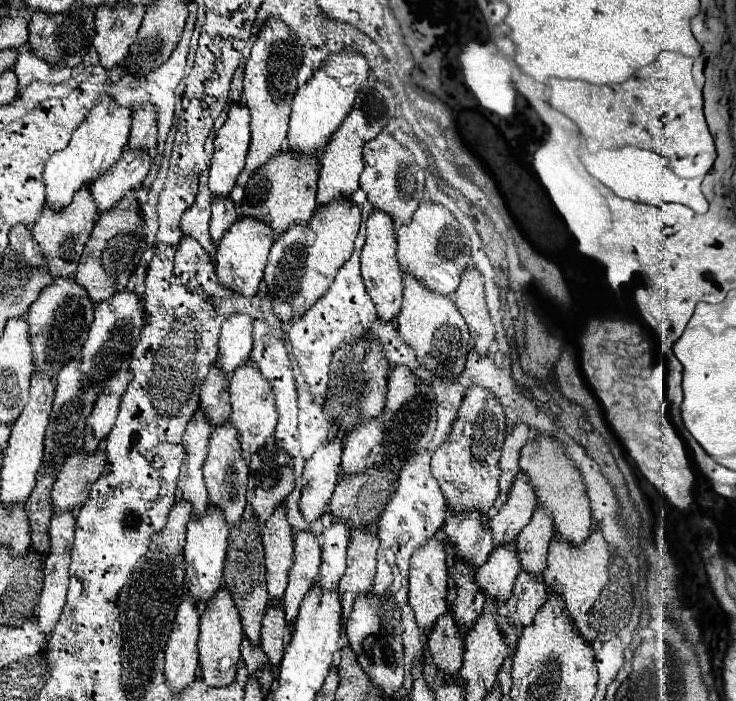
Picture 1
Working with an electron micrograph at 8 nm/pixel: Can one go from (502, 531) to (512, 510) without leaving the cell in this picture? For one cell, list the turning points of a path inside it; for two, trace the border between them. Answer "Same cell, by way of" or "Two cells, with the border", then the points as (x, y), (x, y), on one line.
Same cell, by way of (502, 530)

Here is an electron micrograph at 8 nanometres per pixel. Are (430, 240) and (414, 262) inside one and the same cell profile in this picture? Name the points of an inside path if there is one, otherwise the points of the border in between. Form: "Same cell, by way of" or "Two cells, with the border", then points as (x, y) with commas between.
Same cell, by way of (421, 248)

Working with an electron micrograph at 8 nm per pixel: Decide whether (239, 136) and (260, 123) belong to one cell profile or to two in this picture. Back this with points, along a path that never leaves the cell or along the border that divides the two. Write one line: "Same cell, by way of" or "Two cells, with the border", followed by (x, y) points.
Two cells, with the border (236, 184), (241, 171), (246, 165), (246, 156), (251, 138), (250, 111), (241, 101)

